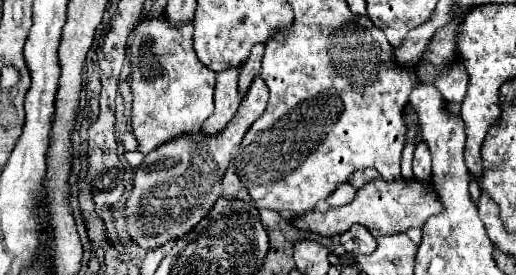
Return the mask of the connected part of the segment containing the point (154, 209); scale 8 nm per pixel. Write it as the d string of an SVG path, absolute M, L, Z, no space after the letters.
M256 76L234 120L216 140L208 140L202 132L196 136L180 136L178 140L172 140L172 144L164 144L164 148L158 148L144 158L140 170L134 174L134 192L126 202L130 240L152 250L166 244L170 238L180 238L208 214L216 196L222 192L222 176L234 156L234 150L240 146L244 132L262 116L266 102L268 88L264 80Z

